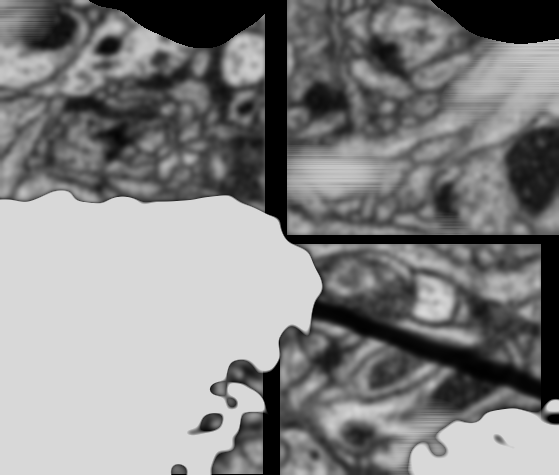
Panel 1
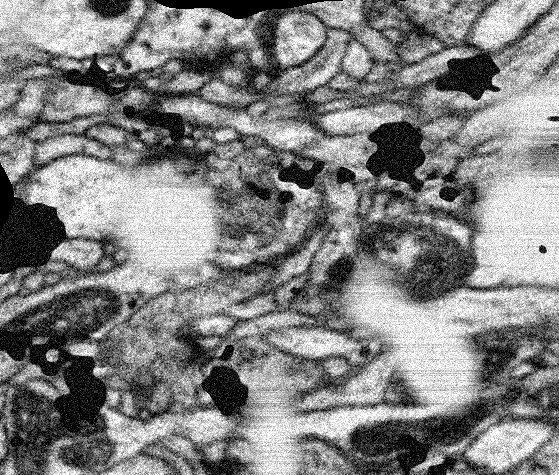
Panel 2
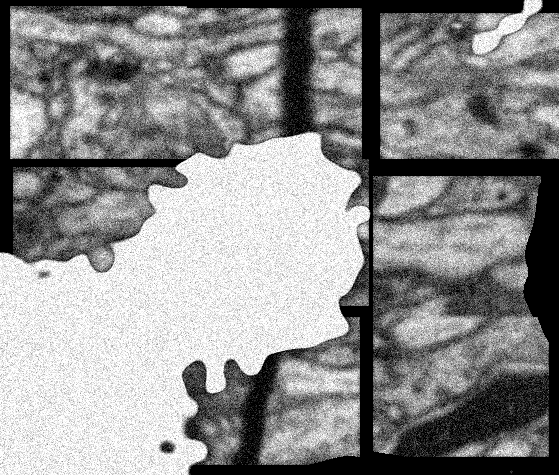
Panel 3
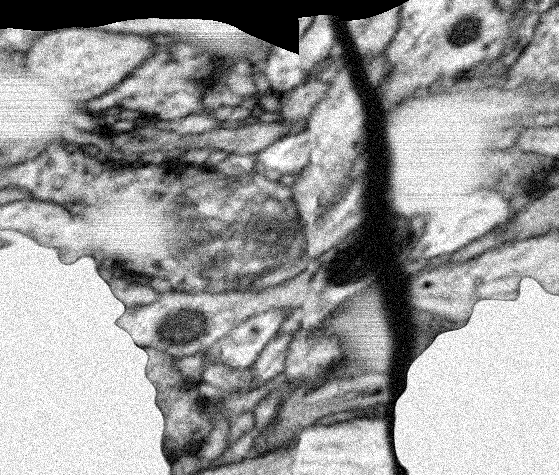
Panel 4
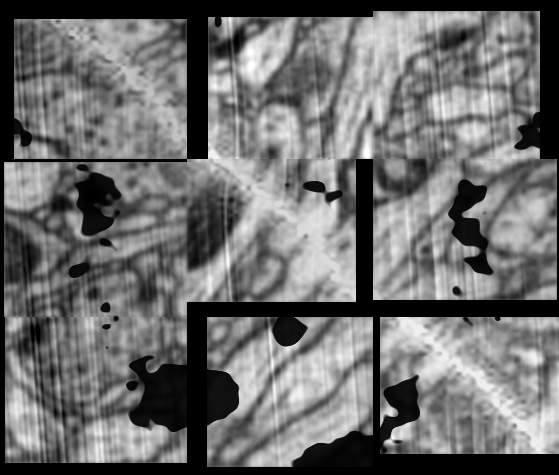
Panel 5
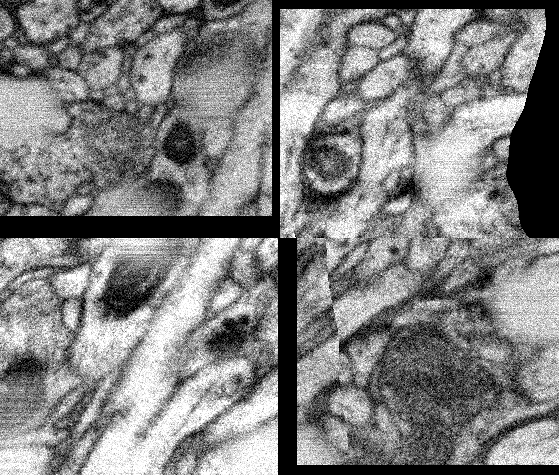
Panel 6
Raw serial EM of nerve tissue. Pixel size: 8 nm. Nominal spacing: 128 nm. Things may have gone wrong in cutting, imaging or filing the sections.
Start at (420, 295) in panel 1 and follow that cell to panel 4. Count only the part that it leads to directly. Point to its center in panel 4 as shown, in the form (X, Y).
(458, 219)

